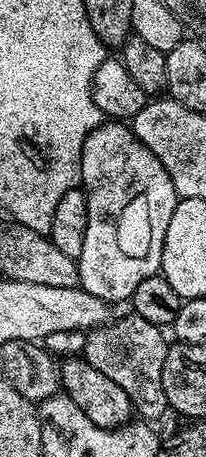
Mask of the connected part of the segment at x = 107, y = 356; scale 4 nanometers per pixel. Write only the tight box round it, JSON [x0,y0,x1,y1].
[82,314,169,422]

